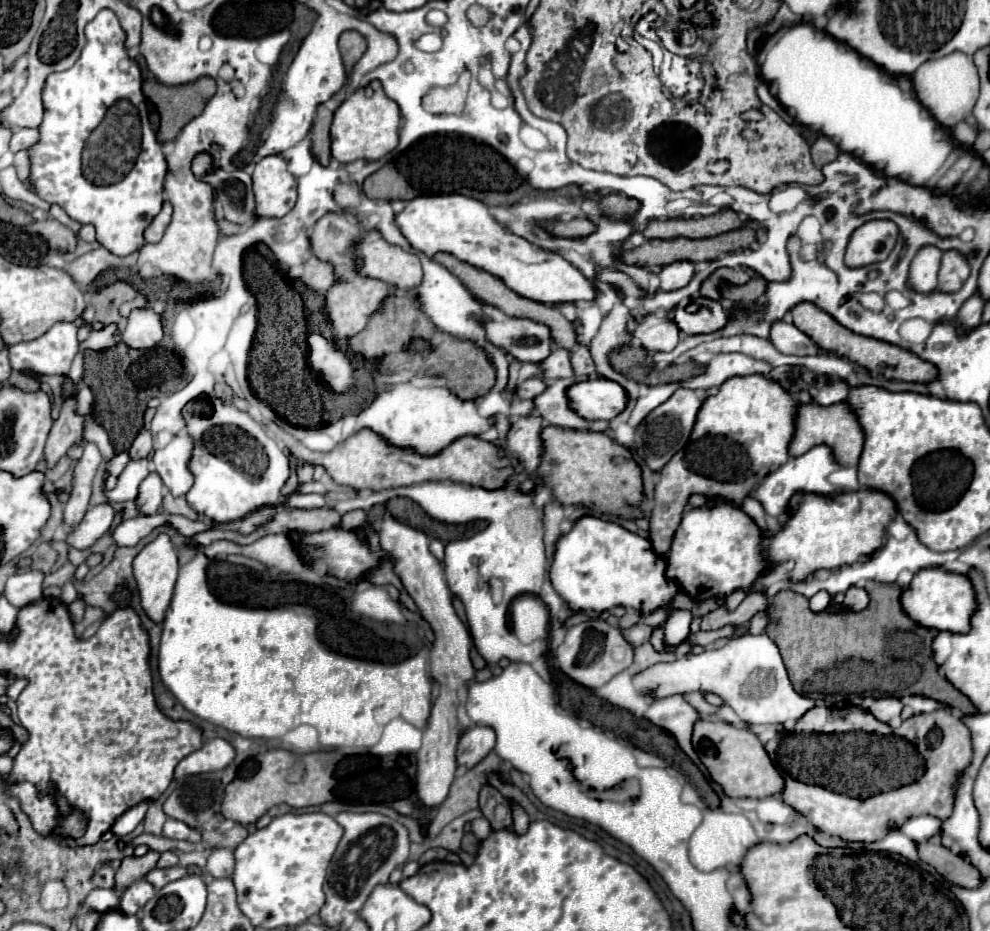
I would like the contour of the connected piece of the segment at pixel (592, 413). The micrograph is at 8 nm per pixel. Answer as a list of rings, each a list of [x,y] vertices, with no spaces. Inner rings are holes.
[[[582,380],[568,390],[572,410],[586,420],[612,420],[624,412],[628,392],[612,380]]]

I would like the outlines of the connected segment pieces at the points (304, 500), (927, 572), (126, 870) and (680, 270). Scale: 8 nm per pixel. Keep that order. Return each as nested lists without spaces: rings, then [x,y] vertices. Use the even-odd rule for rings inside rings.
[[[292,494],[288,498],[290,508],[322,508],[326,504],[322,494]]]
[[[924,568],[912,578],[910,588],[904,590],[902,608],[920,626],[966,634],[966,630],[970,630],[970,614],[974,614],[974,586],[970,586],[970,578],[964,574],[946,572],[942,568]]]
[[[148,850],[142,858],[122,858],[120,868],[116,870],[116,888],[126,888],[132,882],[144,878],[146,872],[156,868],[158,858],[160,858],[160,852],[156,850]]]
[[[674,262],[664,266],[660,272],[660,288],[662,290],[678,290],[690,282],[694,276],[694,264],[692,262]]]

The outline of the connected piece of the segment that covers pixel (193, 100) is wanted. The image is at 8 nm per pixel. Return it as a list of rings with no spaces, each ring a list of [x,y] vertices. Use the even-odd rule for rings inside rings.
[[[198,78],[196,82],[188,82],[182,86],[172,86],[170,94],[168,88],[156,88],[162,94],[152,94],[150,98],[162,100],[156,104],[160,112],[160,142],[172,142],[178,132],[198,114],[202,114],[206,102],[216,94],[214,78]]]

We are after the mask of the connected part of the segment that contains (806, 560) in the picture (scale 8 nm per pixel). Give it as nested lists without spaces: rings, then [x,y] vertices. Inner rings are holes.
[[[856,490],[856,492],[844,492],[834,496],[820,496],[820,494],[796,494],[790,502],[790,520],[778,532],[774,538],[762,538],[760,528],[754,524],[754,520],[744,514],[734,504],[716,504],[716,506],[702,506],[688,514],[684,514],[670,552],[668,552],[668,570],[666,576],[674,578],[682,584],[682,590],[694,600],[706,600],[714,598],[718,594],[726,596],[734,592],[736,588],[748,590],[756,578],[760,578],[760,570],[764,566],[774,568],[778,562],[794,560],[796,568],[790,572],[792,580],[804,580],[808,574],[820,570],[820,568],[838,568],[840,564],[854,564],[854,562],[866,562],[872,558],[872,554],[882,546],[882,538],[886,534],[886,528],[896,518],[898,510],[894,510],[894,502],[890,502],[888,494],[882,494],[880,490]]]

